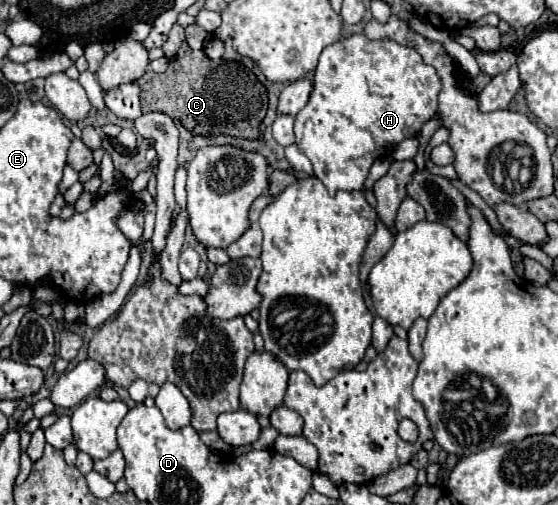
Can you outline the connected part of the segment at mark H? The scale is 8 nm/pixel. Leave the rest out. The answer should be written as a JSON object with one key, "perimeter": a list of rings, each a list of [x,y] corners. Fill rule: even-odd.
{"perimeter":[[[353,34],[349,38],[343,38],[331,46],[327,46],[319,58],[319,66],[315,70],[315,78],[313,78],[313,92],[311,92],[311,98],[307,102],[307,106],[295,116],[295,144],[299,146],[299,150],[303,150],[303,154],[307,154],[307,158],[311,160],[313,164],[313,172],[315,176],[327,186],[327,190],[361,190],[363,188],[363,182],[369,174],[369,168],[371,164],[377,160],[377,158],[383,158],[385,154],[391,152],[391,148],[395,144],[399,144],[403,138],[413,138],[419,134],[421,126],[435,114],[435,106],[437,106],[437,94],[441,90],[439,86],[439,76],[435,74],[435,68],[433,66],[427,66],[423,62],[423,58],[413,50],[413,48],[407,48],[407,46],[401,46],[397,42],[391,42],[391,40],[369,40],[365,38],[363,34]]]}

